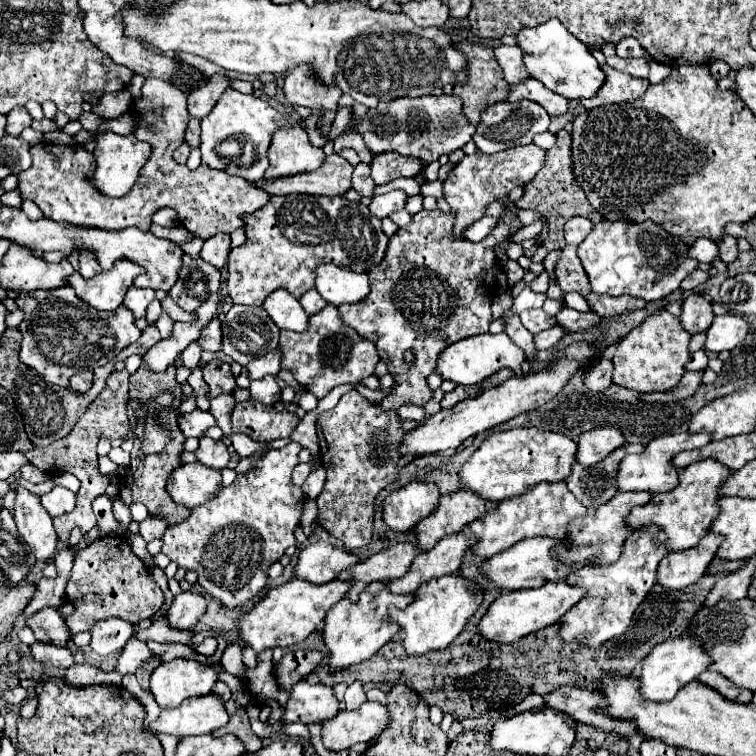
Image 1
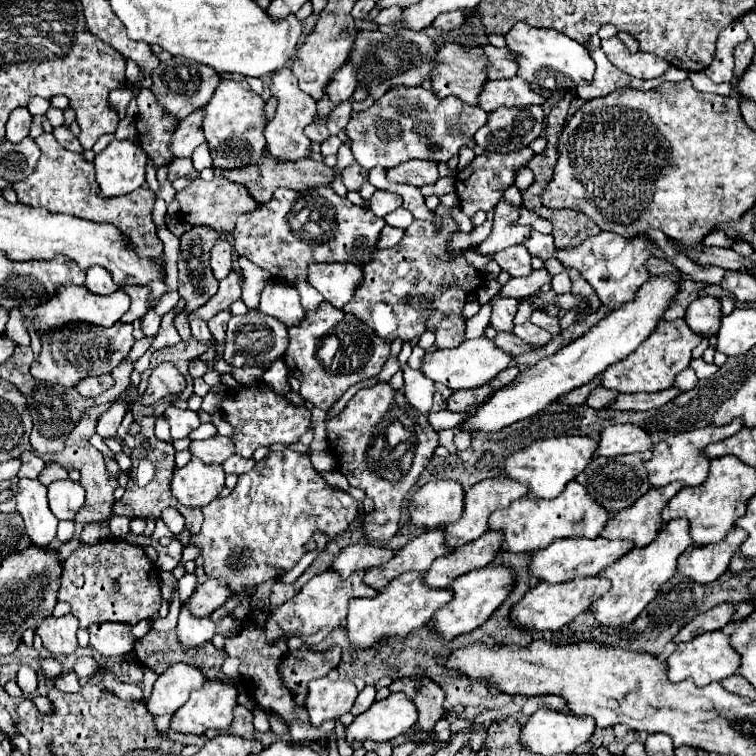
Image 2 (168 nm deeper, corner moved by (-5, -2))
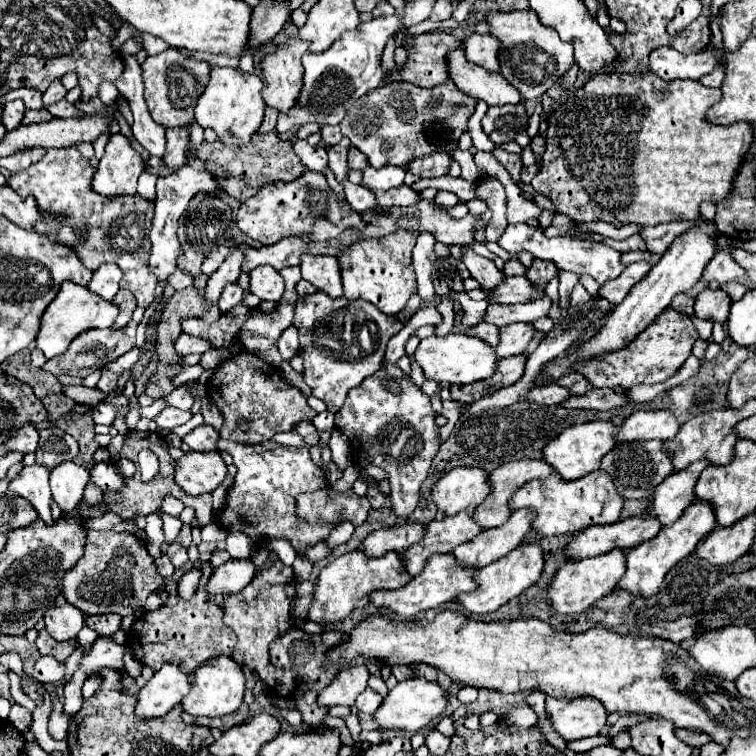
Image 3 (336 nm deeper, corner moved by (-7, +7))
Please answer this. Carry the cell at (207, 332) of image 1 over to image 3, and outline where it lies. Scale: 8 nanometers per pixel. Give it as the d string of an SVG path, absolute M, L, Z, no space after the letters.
M227 283L227 285L223 287L223 291L221 291L221 297L219 297L219 307L221 307L221 311L225 313L225 311L229 311L231 307L235 307L235 305L243 299L243 295L245 295L245 291L241 289L239 283Z

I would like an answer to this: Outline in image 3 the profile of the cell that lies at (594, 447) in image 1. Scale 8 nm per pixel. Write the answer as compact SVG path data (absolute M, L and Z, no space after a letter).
M665 409L637 411L623 421L617 433L617 441L649 441L649 439L673 439L679 433L679 421Z

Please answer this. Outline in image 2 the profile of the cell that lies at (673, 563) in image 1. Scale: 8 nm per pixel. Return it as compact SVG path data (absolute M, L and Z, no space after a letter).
M733 528L717 544L689 546L677 558L677 570L697 584L709 584L727 570L733 552L741 546L741 540L745 540L745 530Z

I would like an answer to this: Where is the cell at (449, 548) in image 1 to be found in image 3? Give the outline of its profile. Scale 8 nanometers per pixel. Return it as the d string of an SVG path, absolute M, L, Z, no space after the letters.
M517 509L505 525L485 529L471 541L459 545L459 549L455 549L453 555L463 567L481 569L519 547L523 543L523 537L531 531L533 519L533 509Z

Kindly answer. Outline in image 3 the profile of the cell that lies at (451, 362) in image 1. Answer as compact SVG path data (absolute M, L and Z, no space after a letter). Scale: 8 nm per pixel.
M449 333L443 337L427 337L419 343L415 355L415 363L423 369L425 379L435 381L439 385L455 385L455 383L475 383L481 379L491 377L495 373L497 357L493 347L477 337L467 337L461 333Z

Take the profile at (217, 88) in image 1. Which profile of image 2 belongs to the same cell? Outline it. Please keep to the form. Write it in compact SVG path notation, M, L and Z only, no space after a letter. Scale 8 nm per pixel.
M199 108L193 114L189 114L189 118L181 120L173 138L171 138L171 150L175 156L191 156L193 150L205 142L203 138L203 130L201 130L201 122L205 118L205 110Z

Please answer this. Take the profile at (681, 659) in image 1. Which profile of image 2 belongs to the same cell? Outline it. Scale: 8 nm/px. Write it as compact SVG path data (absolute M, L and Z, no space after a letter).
M715 630L715 632L703 632L689 642L677 644L675 652L667 658L665 674L669 682L683 682L691 678L697 686L705 686L709 682L719 682L721 678L733 676L737 672L737 666L739 666L739 658L735 650L729 646L727 634L723 630Z

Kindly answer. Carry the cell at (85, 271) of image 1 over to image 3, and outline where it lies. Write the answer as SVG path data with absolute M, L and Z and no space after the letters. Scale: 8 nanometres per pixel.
M101 265L93 273L93 279L89 281L87 289L105 301L113 301L113 297L119 291L119 281L121 281L121 269L117 265Z

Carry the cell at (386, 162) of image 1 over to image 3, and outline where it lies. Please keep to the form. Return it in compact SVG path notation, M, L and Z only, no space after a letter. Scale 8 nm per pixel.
M433 153L427 157L421 157L419 161L411 161L407 169L417 177L443 177L449 171L453 157L449 153Z

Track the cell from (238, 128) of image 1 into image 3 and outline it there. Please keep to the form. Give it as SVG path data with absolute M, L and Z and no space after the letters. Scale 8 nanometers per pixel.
M211 67L209 83L195 105L195 121L201 127L215 129L217 137L225 145L243 145L251 139L251 135L259 129L263 121L265 101L261 97L261 89L263 81L253 73L231 67Z

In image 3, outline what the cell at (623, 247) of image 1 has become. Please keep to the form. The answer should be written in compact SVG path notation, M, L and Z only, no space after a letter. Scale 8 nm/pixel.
M509 225L505 233L497 241L505 251L511 255L517 255L519 251L529 251L535 259L541 261L551 261L559 271L571 271L579 275L591 275L597 283L607 283L611 279L617 279L623 273L623 263L621 263L621 253L613 251L607 245L593 243L593 241L583 241L583 239L571 239L571 237L551 237L547 239L539 227L529 227L529 225Z

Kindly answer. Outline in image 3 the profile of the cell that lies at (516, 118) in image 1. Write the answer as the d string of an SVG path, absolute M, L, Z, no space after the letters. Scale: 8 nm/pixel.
M523 103L489 107L489 111L481 123L483 123L485 135L495 145L501 145L505 141L511 141L517 133L523 133L527 129L529 113L527 113L527 107Z

